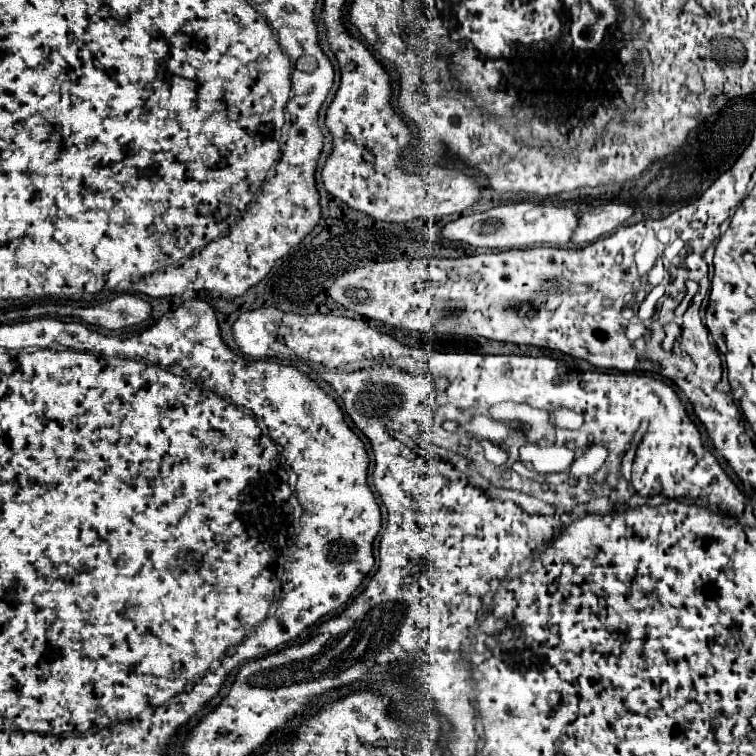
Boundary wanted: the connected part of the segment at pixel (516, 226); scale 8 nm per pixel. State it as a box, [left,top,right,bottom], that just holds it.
[442,201,578,249]

